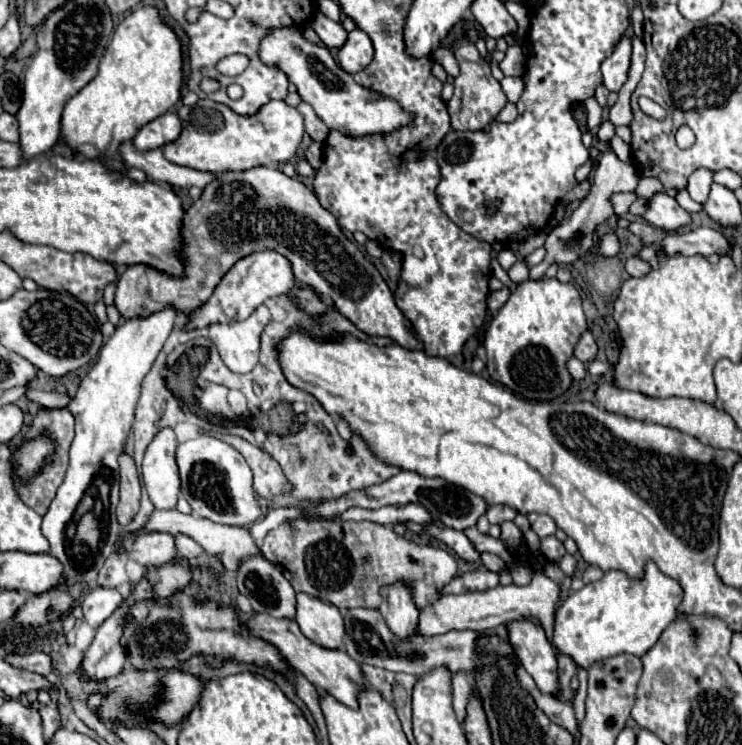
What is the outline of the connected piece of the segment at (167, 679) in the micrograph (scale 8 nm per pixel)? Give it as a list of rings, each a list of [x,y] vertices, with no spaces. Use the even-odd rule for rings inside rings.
[[[169,670],[163,676],[163,686],[165,702],[159,708],[151,710],[149,716],[165,724],[175,724],[183,720],[183,716],[197,704],[201,682],[191,674],[183,674],[181,670]]]

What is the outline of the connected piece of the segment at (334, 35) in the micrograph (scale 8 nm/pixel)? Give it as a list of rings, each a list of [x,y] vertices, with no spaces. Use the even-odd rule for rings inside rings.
[[[319,10],[315,12],[315,16],[311,20],[311,28],[317,32],[317,36],[323,40],[323,44],[327,48],[341,48],[343,40],[347,38],[347,32],[343,30],[343,26],[339,22],[333,22]]]

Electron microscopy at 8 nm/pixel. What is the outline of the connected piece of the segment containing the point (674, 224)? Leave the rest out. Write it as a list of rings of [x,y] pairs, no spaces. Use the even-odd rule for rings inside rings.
[[[657,192],[649,198],[649,210],[645,212],[645,218],[663,230],[677,230],[691,222],[689,212],[683,210],[677,200],[665,192]]]

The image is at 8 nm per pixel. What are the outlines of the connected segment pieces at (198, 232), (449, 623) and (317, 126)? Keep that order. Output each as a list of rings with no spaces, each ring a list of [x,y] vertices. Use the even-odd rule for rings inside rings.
[[[267,166],[215,176],[215,180],[203,188],[201,198],[183,214],[181,248],[177,250],[183,274],[171,276],[147,264],[127,266],[117,282],[115,306],[123,318],[149,316],[167,304],[175,304],[179,312],[189,314],[207,302],[213,288],[237,260],[263,250],[285,256],[299,282],[329,296],[335,308],[367,336],[387,336],[403,348],[423,350],[423,342],[415,336],[411,326],[407,326],[409,320],[395,306],[389,286],[369,256],[341,232],[335,216],[319,204],[317,196],[303,182]],[[197,238],[213,244],[215,254],[197,256],[193,248]]]
[[[535,572],[529,586],[495,586],[491,590],[483,592],[469,592],[469,594],[457,594],[457,596],[441,596],[433,606],[421,610],[419,616],[419,634],[423,636],[435,636],[451,630],[475,630],[475,632],[487,632],[499,624],[505,624],[509,620],[519,620],[523,616],[535,616],[541,620],[541,626],[545,630],[549,641],[552,641],[555,617],[555,604],[559,598],[559,584],[547,578],[543,572]]]
[[[299,104],[299,110],[301,110],[301,114],[303,114],[305,120],[307,120],[307,132],[309,132],[309,136],[311,136],[315,142],[323,142],[323,140],[327,138],[329,128],[315,116],[315,112],[313,112],[313,108],[311,108],[309,104]]]

